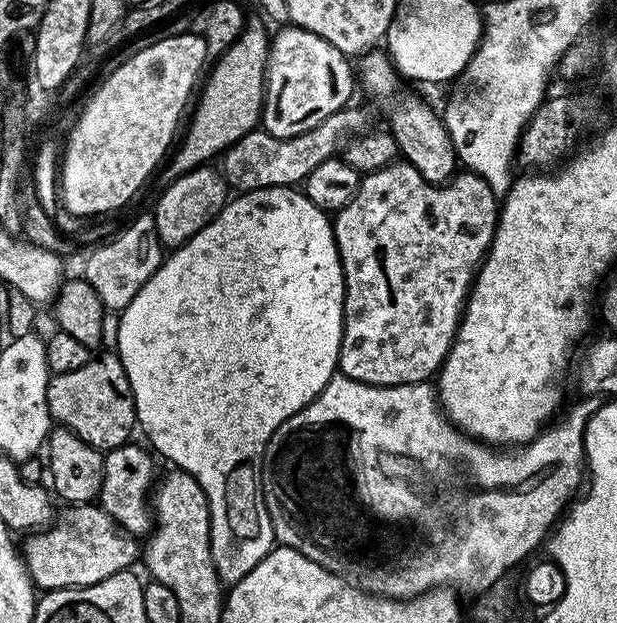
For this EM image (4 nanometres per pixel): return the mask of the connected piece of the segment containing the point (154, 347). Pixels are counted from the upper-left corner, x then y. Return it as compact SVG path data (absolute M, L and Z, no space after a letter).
M293 186L260 188L234 195L223 211L214 220L207 222L203 230L199 230L199 234L195 234L186 244L172 249L162 259L155 274L151 274L149 281L141 287L139 294L135 294L120 316L115 352L121 357L121 365L123 370L127 370L127 378L131 382L140 431L145 431L146 438L150 440L148 443L158 457L166 456L173 463L174 469L191 474L191 478L203 486L209 507L211 558L217 577L221 579L222 585L237 584L248 572L255 570L255 566L259 566L259 562L263 562L263 558L275 546L271 518L261 489L261 458L265 454L267 442L278 426L306 408L338 371L341 328L345 324L345 275L341 269L330 217L319 206L315 206L315 202L307 199L304 191Z

